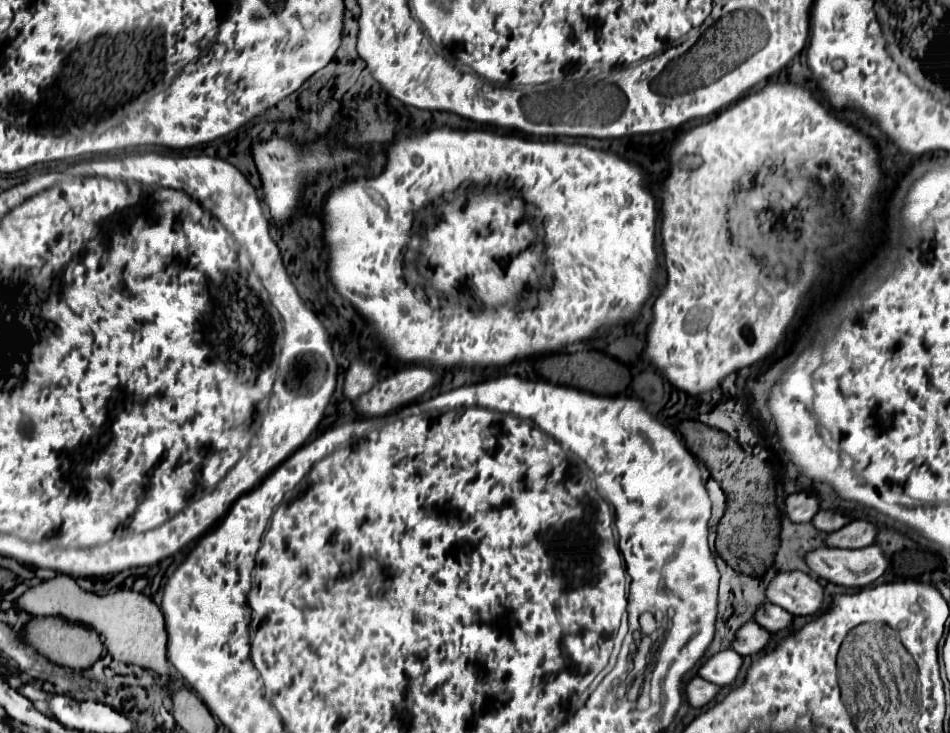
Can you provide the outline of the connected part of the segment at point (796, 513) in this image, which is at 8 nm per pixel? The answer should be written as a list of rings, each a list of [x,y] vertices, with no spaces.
[[[809,492],[791,494],[785,502],[785,516],[789,516],[793,522],[811,522],[817,512],[819,500],[815,494]]]

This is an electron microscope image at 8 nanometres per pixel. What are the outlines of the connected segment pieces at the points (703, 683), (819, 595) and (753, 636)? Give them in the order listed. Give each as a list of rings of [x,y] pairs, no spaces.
[[[695,676],[687,684],[687,700],[689,700],[689,704],[693,708],[703,708],[705,704],[709,704],[711,700],[717,698],[719,690],[721,690],[719,686],[711,684],[711,682],[707,682],[707,680],[699,678],[699,676]]]
[[[783,572],[771,580],[767,600],[793,616],[815,616],[825,606],[825,588],[805,572]]]
[[[747,622],[743,628],[739,628],[741,632],[737,634],[735,642],[733,642],[733,648],[741,654],[741,656],[751,656],[751,654],[757,654],[761,652],[769,640],[771,640],[771,634],[767,630],[763,630],[761,626],[757,626],[755,622]]]

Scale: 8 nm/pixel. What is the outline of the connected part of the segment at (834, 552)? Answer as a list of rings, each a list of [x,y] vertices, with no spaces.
[[[879,544],[857,548],[857,550],[843,550],[843,548],[823,546],[823,548],[817,548],[817,550],[809,552],[805,560],[807,560],[809,568],[817,576],[821,576],[821,578],[825,578],[825,580],[829,580],[833,584],[845,586],[845,588],[865,588],[865,586],[871,586],[889,568],[889,556],[883,552],[883,548]]]

